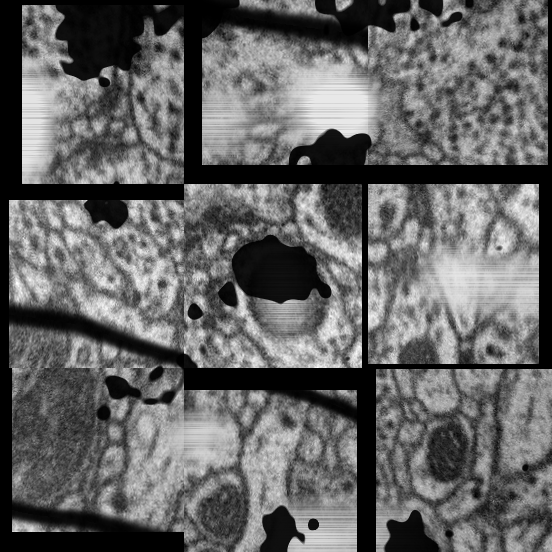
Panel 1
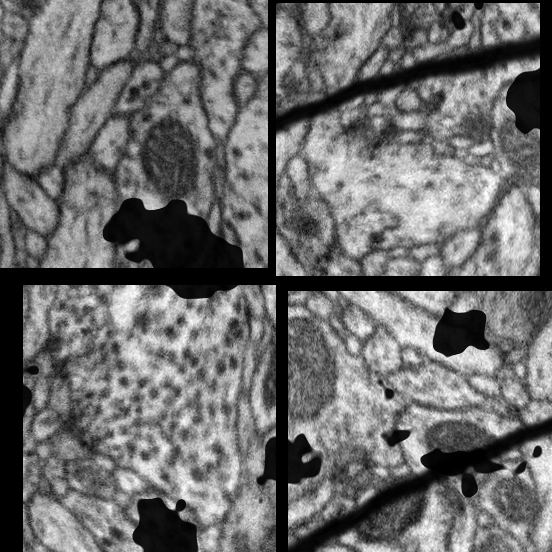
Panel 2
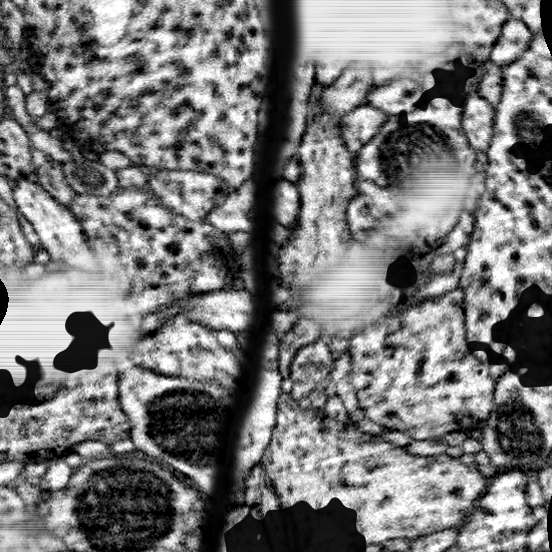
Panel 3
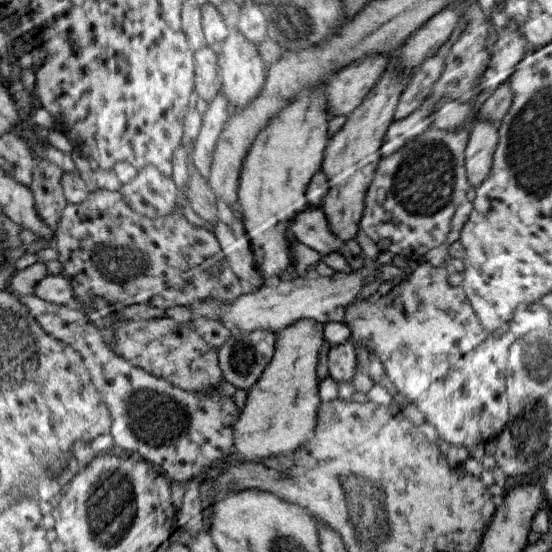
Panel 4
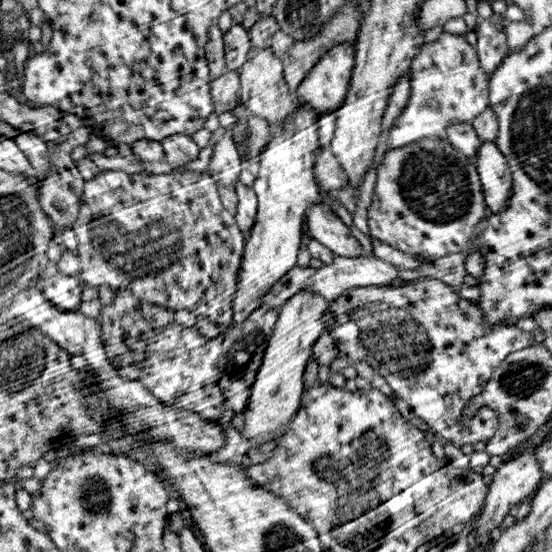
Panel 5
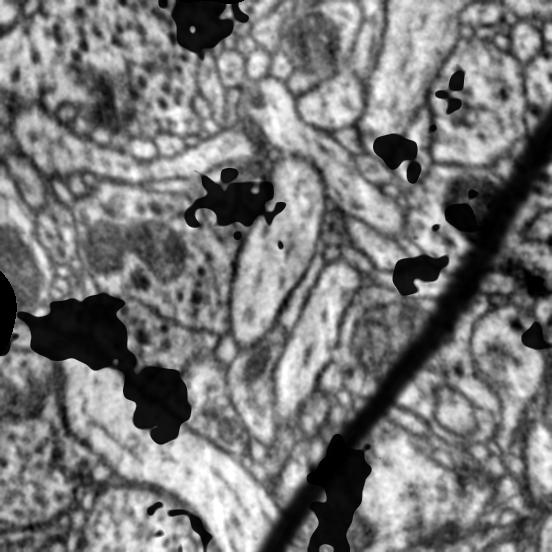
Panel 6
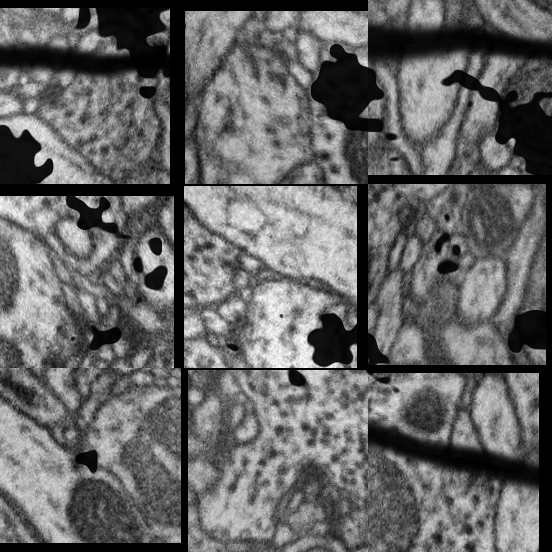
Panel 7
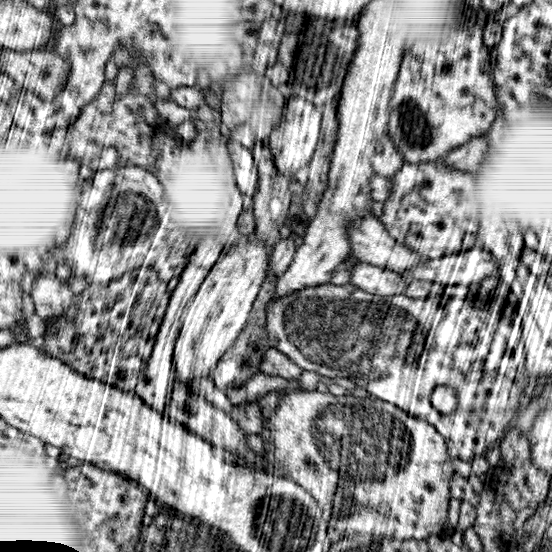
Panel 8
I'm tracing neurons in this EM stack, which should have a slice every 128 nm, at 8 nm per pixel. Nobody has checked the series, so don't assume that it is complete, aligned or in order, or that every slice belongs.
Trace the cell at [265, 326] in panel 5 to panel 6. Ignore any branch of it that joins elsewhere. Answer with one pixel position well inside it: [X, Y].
[251, 377]

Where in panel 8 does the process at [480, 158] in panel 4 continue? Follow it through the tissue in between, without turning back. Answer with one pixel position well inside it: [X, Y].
[541, 229]

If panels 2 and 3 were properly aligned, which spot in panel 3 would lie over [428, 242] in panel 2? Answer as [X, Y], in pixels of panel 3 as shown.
[407, 531]

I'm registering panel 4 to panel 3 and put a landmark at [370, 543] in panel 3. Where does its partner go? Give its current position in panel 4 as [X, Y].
[427, 551]

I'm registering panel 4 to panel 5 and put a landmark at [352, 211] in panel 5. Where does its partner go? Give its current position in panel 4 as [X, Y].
[348, 216]

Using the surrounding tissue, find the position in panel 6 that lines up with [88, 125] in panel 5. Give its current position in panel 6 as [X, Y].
[72, 121]

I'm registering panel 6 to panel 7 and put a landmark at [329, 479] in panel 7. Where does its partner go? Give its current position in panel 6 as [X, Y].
[139, 96]

